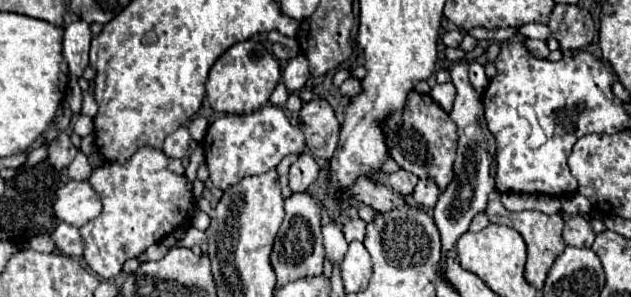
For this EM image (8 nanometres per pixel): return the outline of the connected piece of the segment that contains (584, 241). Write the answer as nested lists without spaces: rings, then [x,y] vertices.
[[[574,215],[568,219],[564,227],[564,241],[570,247],[590,247],[594,243],[594,231],[590,227],[588,217]]]

